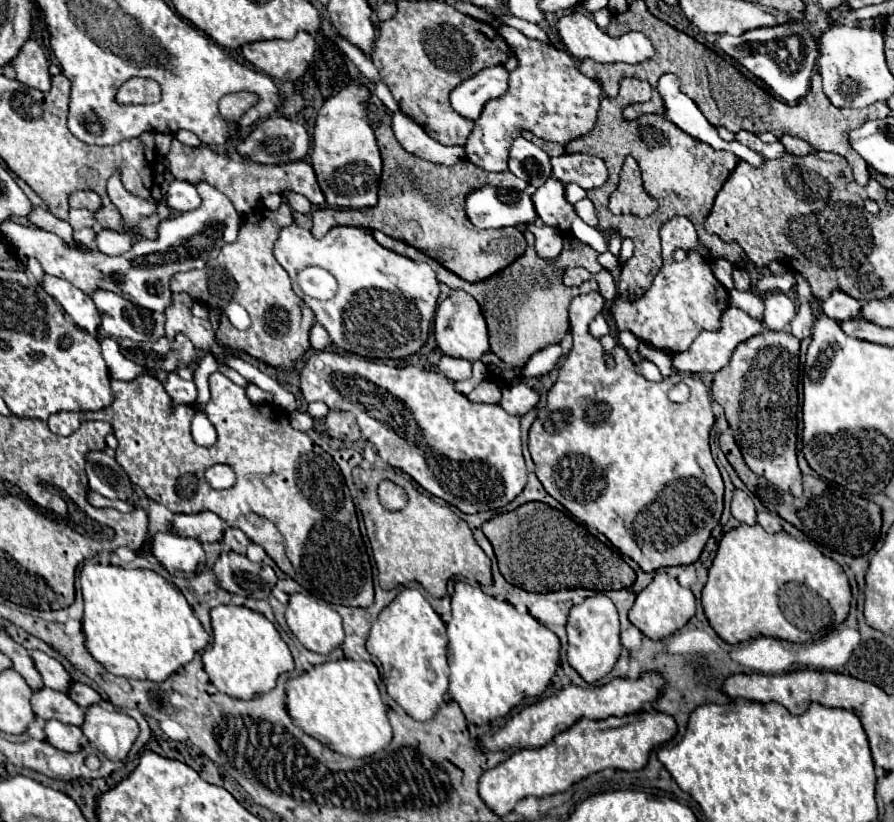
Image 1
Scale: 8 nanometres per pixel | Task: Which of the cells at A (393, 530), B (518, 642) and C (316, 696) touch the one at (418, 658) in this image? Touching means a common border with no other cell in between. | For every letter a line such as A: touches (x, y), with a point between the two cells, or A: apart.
A: touches (422, 590)
B: touches (447, 660)
C: touches (382, 679)

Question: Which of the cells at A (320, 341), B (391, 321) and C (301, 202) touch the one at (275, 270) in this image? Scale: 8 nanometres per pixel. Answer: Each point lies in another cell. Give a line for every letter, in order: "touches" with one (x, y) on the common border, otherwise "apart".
A: touches (308, 336)
B: touches (288, 274)
C: touches (289, 205)

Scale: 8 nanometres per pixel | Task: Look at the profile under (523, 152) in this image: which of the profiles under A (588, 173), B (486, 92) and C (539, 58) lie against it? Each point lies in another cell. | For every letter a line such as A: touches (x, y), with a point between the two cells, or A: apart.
A: touches (551, 168)
B: apart
C: touches (508, 152)

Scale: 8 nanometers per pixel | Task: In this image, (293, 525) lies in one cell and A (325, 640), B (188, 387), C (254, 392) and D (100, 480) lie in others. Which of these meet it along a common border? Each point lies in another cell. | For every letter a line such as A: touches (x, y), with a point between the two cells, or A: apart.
A: touches (320, 598)
B: touches (171, 397)
C: touches (253, 401)
D: touches (124, 471)

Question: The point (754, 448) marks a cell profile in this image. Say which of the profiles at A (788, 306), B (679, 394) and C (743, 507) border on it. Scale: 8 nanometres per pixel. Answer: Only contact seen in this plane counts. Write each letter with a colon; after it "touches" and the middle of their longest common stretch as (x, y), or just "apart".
A: touches (776, 330)
B: apart
C: apart

